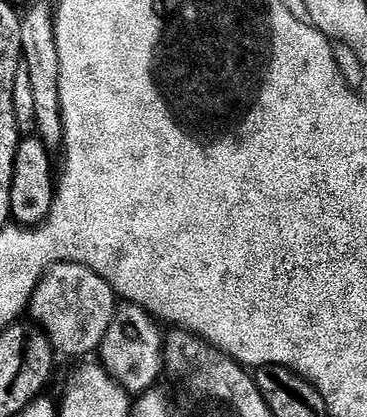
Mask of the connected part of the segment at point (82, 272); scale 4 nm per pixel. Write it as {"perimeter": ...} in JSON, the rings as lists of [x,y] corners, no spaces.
{"perimeter":[[[55,263],[49,267],[38,283],[28,308],[33,322],[45,331],[53,344],[55,352],[62,355],[86,355],[89,351],[97,352],[104,341],[104,333],[108,333],[108,325],[112,325],[112,317],[116,310],[116,296],[110,283],[104,281],[92,269],[79,263]]]}

